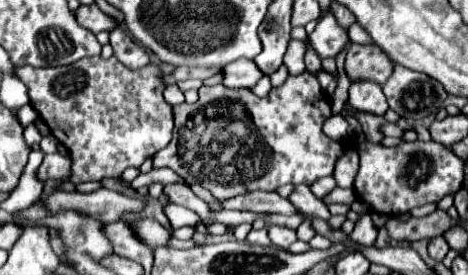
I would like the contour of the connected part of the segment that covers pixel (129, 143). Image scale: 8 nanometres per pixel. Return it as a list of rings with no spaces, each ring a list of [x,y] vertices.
[[[84,57],[66,67],[18,67],[18,79],[28,87],[30,103],[40,119],[50,127],[50,133],[70,151],[72,155],[72,183],[102,181],[104,177],[120,177],[128,167],[140,167],[148,155],[166,147],[172,137],[172,107],[164,101],[164,85],[160,81],[160,69],[146,65],[142,69],[128,69],[116,57]]]

